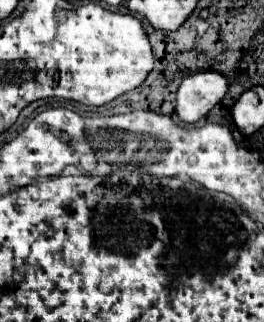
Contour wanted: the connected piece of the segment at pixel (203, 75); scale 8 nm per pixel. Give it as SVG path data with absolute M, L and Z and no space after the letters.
M198 71L186 75L176 93L176 115L184 123L196 123L222 101L226 89L228 81L220 73Z

